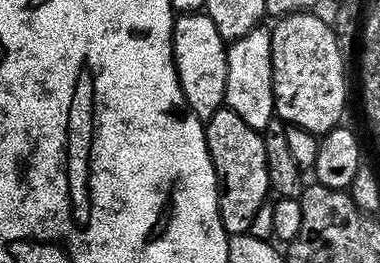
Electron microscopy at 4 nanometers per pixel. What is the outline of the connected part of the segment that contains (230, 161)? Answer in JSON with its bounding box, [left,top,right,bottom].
[205,108,272,236]

